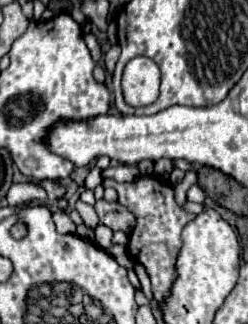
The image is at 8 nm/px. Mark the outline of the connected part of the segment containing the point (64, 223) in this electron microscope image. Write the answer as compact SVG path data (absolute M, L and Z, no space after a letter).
M57 210L57 212L53 214L53 218L55 218L57 232L61 232L61 234L75 232L75 224L71 222L71 218L69 218L69 216L67 216L63 210Z

